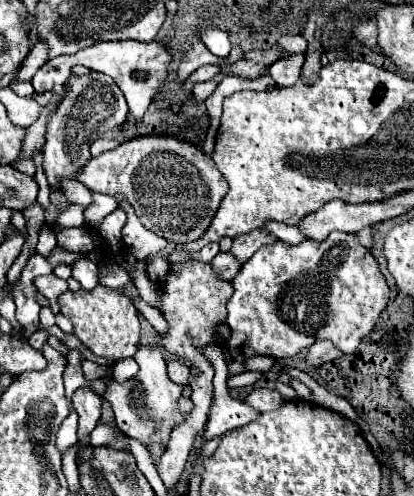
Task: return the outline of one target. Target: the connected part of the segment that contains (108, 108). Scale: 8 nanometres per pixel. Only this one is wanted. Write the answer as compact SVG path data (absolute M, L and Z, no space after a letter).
M91 71L85 75L71 75L67 81L67 91L57 103L57 109L49 117L45 147L43 147L43 167L47 181L57 187L57 179L61 175L75 177L75 173L87 163L91 157L89 145L103 133L121 129L127 121L127 103L121 89L113 79L99 71Z

